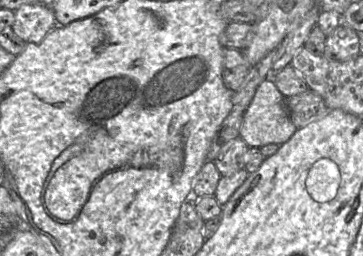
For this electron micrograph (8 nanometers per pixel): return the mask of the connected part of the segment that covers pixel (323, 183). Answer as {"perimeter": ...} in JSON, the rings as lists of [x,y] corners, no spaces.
{"perimeter":[[[319,159],[311,166],[305,186],[314,201],[324,203],[336,196],[340,180],[338,166],[330,159]]]}

